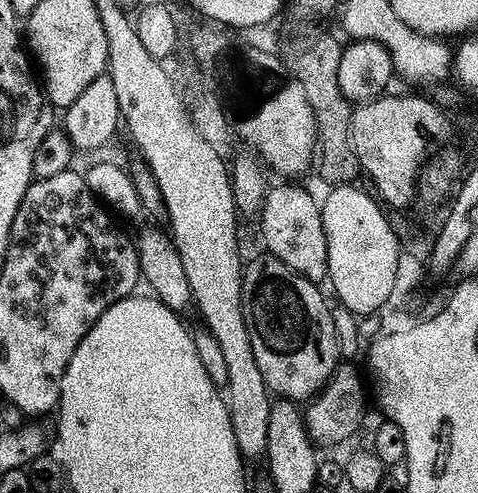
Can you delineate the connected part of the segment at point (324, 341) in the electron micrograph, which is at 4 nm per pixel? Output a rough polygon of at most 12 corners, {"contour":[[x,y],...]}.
{"contour":[[262,252],[240,279],[273,395],[307,403],[341,357],[321,287]]}

